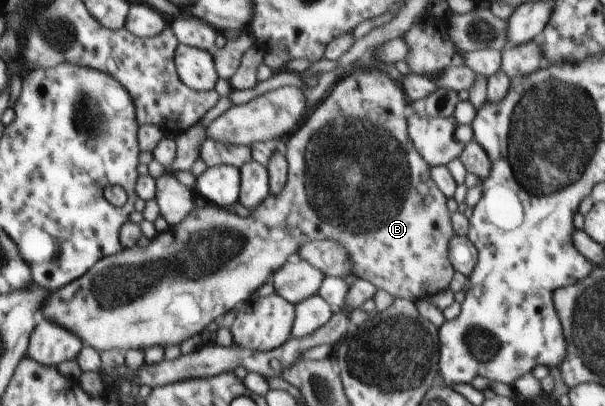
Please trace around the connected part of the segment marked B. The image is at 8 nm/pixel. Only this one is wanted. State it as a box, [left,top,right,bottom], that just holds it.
[42,67,455,353]

